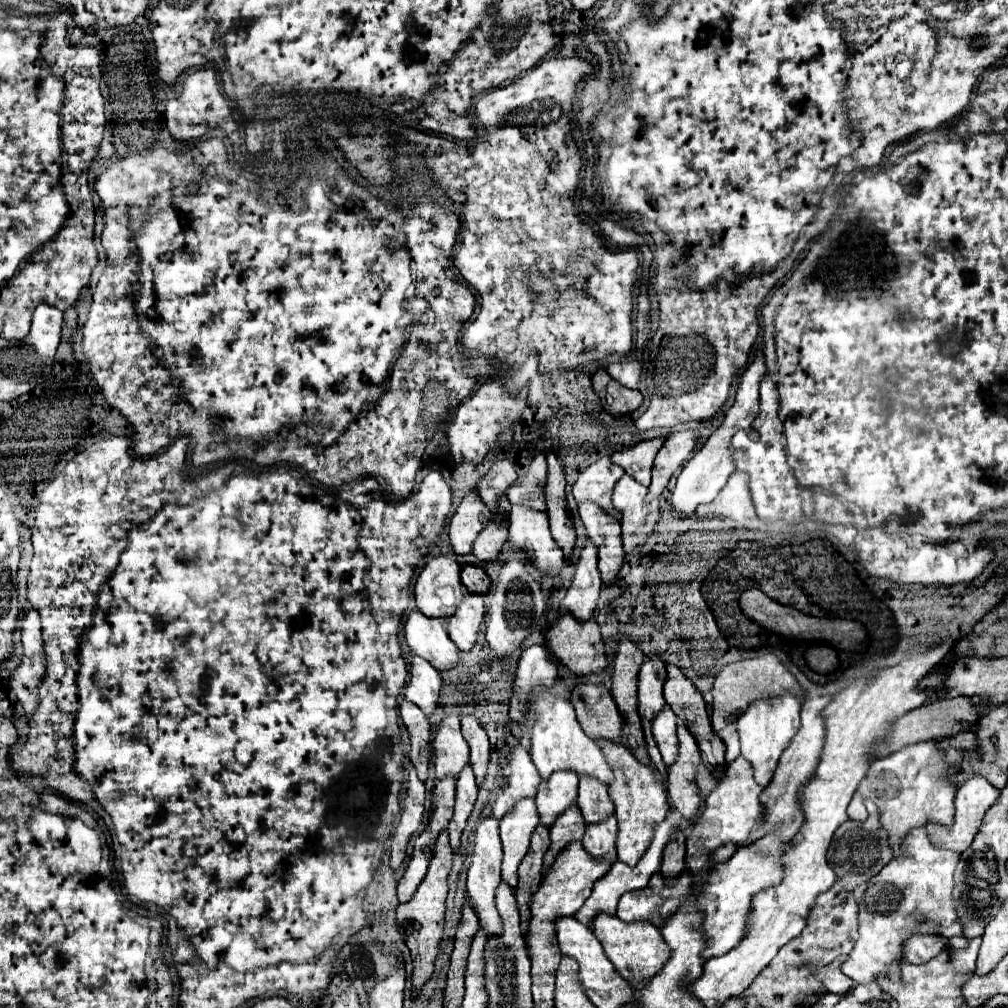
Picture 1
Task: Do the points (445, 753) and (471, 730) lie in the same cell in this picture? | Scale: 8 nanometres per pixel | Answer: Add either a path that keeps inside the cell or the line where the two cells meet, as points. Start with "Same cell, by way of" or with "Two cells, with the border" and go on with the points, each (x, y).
Two cells, with the border (460, 717), (461, 733), (464, 737), (464, 740), (466, 740), (466, 742), (468, 743), (470, 749), (469, 763)

